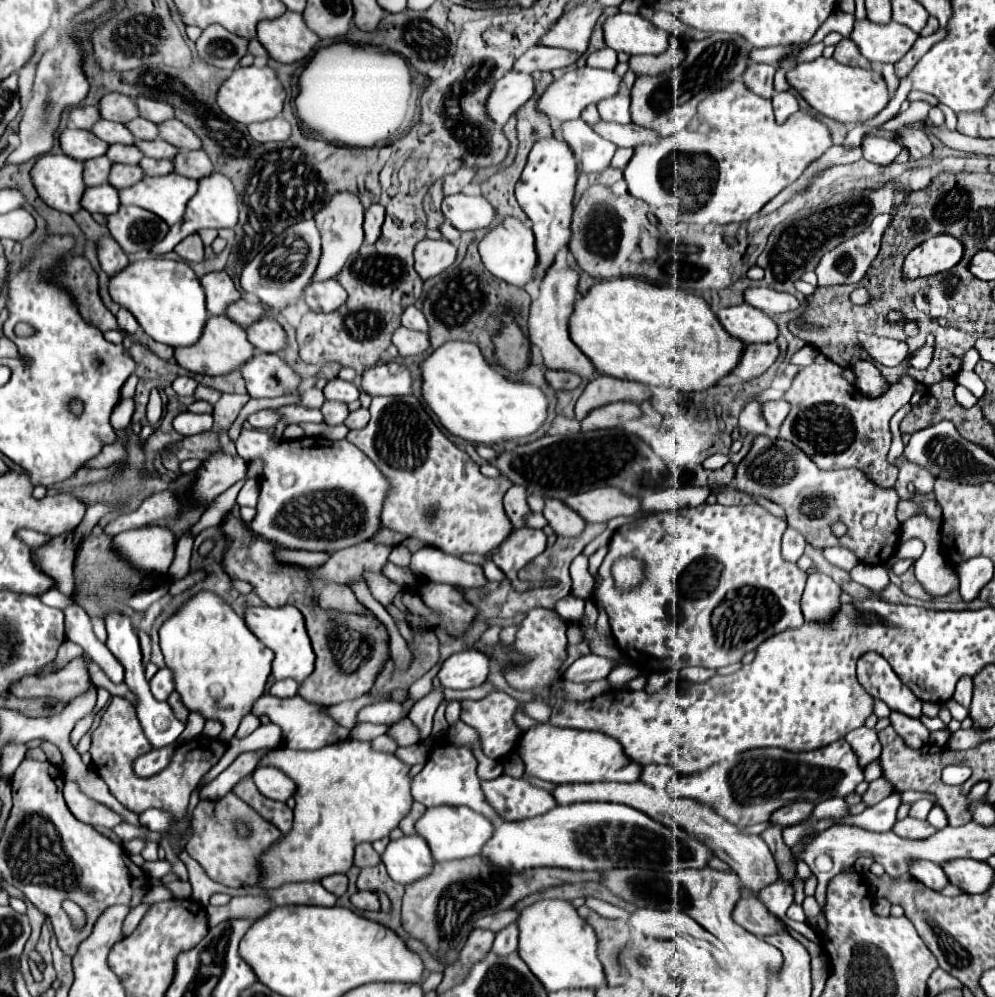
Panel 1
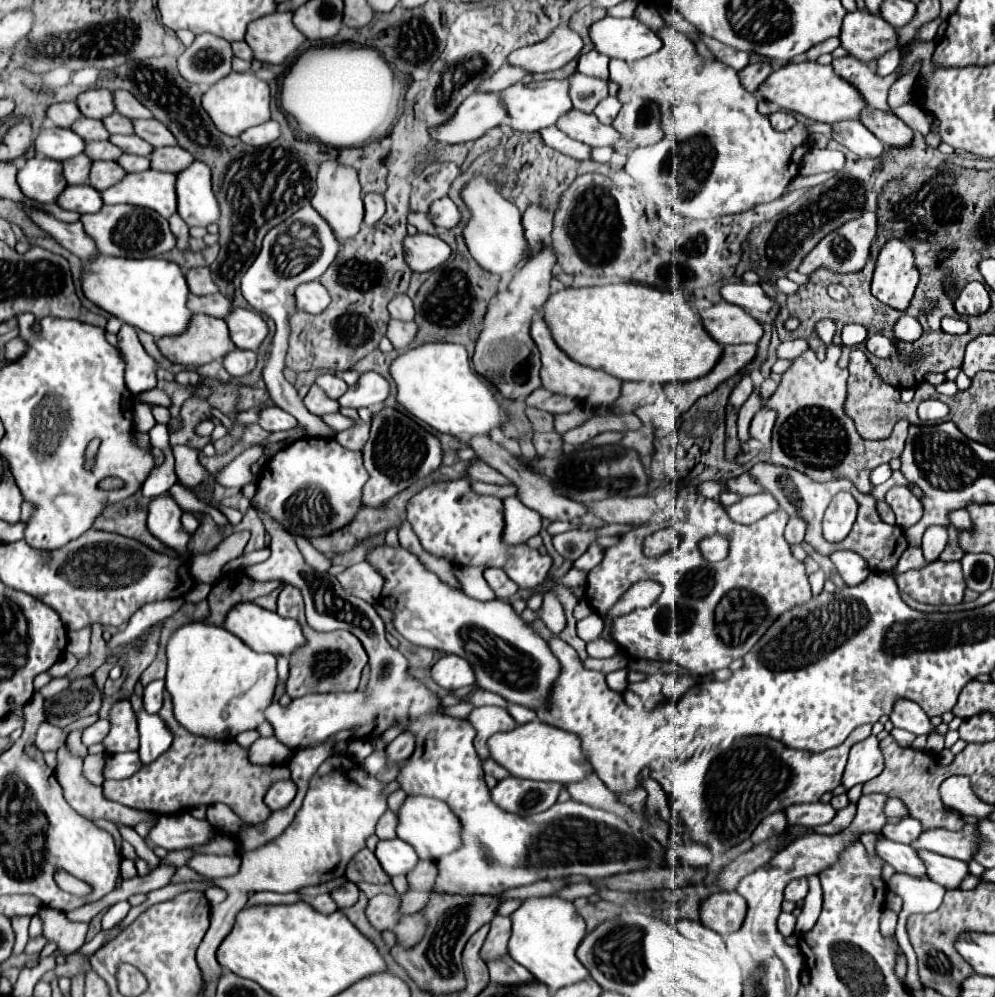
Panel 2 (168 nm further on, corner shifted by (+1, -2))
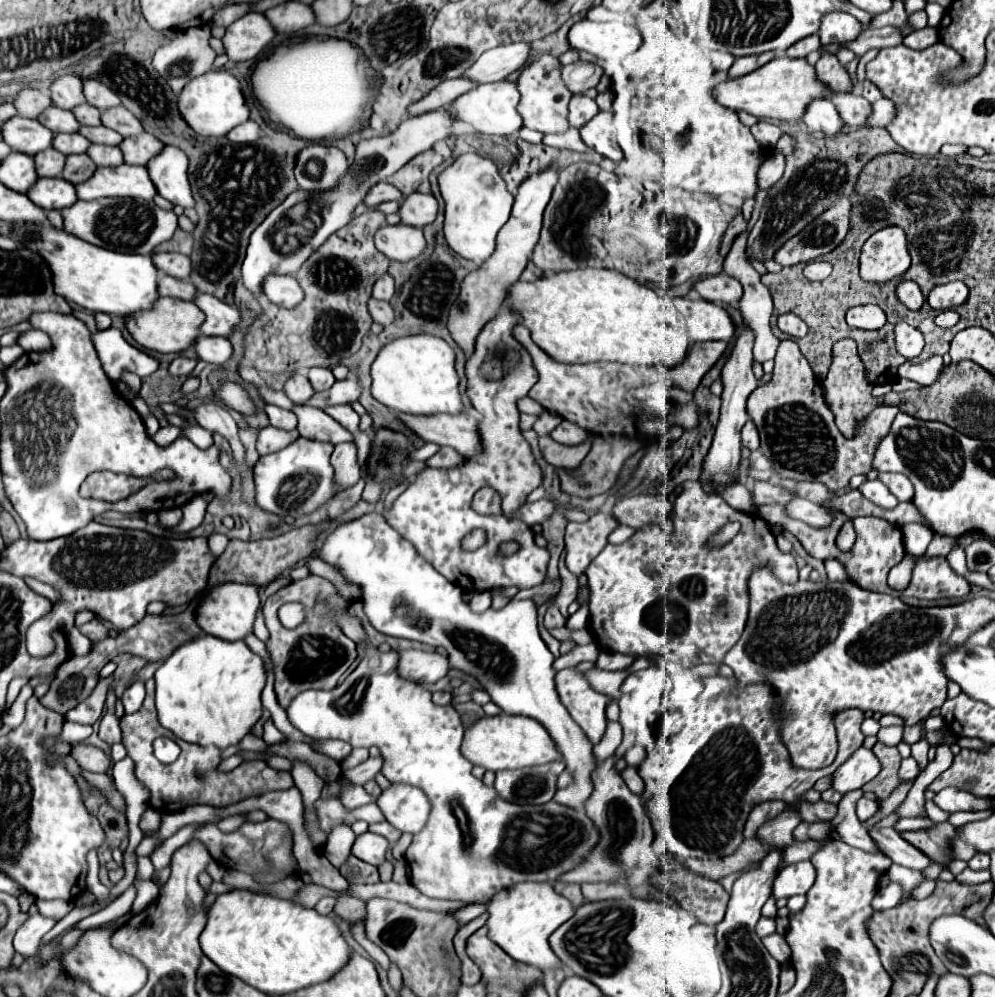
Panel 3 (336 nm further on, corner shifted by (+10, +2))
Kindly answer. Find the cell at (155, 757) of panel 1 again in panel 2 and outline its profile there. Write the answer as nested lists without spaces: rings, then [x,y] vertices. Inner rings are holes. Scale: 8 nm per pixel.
[[[136,751],[108,755],[106,765],[104,765],[104,779],[128,779],[138,769],[142,769],[142,763],[140,763]]]

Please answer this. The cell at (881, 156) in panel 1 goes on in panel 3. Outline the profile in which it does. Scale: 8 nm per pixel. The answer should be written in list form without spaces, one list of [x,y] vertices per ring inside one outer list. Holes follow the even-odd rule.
[[[817,99],[815,103],[811,103],[811,107],[807,107],[803,115],[803,123],[811,131],[819,131],[831,139],[843,135],[843,127],[845,127],[835,105],[829,99]]]

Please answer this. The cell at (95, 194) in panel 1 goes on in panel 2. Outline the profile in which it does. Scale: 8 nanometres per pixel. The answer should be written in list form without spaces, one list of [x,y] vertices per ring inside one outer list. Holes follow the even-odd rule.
[[[68,185],[64,193],[60,193],[60,199],[56,199],[56,205],[76,213],[96,213],[102,207],[102,199],[90,185]]]

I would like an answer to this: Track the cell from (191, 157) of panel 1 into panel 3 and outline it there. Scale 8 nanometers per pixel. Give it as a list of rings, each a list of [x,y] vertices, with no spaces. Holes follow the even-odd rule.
[[[143,133],[143,135],[135,135],[135,137],[125,137],[119,147],[125,155],[125,163],[147,165],[155,155],[159,155],[163,151],[165,145],[157,137]]]

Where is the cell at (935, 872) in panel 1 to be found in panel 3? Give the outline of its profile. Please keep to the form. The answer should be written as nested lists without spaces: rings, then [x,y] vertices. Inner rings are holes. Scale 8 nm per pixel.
[[[849,791],[843,795],[843,799],[839,801],[839,811],[835,815],[835,819],[831,821],[831,837],[839,839],[851,847],[869,851],[869,853],[881,853],[881,849],[877,847],[877,843],[873,841],[873,837],[869,835],[869,831],[861,825],[861,821],[855,815],[855,801],[863,797],[863,791]]]

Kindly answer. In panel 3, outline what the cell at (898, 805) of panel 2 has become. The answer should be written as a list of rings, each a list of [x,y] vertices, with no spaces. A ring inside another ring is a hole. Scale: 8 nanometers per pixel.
[[[861,797],[861,799],[857,801],[857,817],[859,817],[861,821],[869,819],[869,817],[871,817],[875,811],[877,811],[877,801],[875,801],[875,799]]]

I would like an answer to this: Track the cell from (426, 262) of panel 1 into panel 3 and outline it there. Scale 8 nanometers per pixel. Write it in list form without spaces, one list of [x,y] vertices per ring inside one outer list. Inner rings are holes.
[[[387,225],[375,233],[375,245],[389,259],[405,263],[405,261],[417,259],[425,251],[427,241],[423,237],[423,231],[417,227]]]

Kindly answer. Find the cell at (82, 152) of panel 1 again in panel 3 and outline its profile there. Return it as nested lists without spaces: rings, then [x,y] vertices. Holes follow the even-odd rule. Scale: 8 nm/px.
[[[15,117],[3,125],[3,139],[7,139],[7,145],[11,145],[13,151],[27,155],[37,155],[39,151],[53,147],[53,137],[55,133],[37,119]]]

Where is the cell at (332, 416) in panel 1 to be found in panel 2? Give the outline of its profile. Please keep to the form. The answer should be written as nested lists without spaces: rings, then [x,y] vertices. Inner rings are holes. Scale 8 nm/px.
[[[316,383],[310,385],[308,395],[304,397],[304,405],[310,413],[314,415],[326,415],[326,413],[336,413],[340,407],[334,399],[330,399],[328,395],[324,395],[324,391],[320,391],[320,387],[316,387]]]

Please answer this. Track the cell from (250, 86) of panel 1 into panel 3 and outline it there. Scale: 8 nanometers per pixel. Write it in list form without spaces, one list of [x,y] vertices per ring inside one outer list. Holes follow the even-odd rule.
[[[227,69],[209,71],[201,77],[195,77],[179,95],[179,111],[183,119],[187,119],[189,127],[205,137],[223,137],[233,127],[245,123],[249,119],[249,107],[245,103],[241,83]]]

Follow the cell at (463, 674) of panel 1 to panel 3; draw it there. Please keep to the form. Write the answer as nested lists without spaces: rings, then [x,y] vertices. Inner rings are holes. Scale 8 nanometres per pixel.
[[[399,651],[399,675],[415,683],[435,683],[449,673],[449,661],[435,651]]]

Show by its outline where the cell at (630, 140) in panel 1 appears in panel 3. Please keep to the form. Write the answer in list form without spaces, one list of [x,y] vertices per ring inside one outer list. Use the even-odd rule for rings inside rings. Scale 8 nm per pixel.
[[[535,55],[531,63],[521,71],[519,91],[523,95],[523,103],[519,103],[519,113],[523,115],[523,123],[529,129],[541,133],[565,133],[571,129],[567,103],[571,101],[571,91],[561,81],[561,63],[551,55]]]

